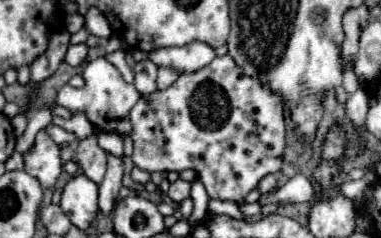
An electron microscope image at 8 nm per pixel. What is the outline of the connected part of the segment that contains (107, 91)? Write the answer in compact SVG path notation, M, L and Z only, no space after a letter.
M99 57L95 61L89 61L85 63L83 67L83 79L85 79L85 87L83 89L75 89L71 85L63 85L59 91L57 91L57 99L55 103L69 109L69 111L83 111L89 121L101 129L101 131L115 131L119 135L129 135L131 131L131 123L129 123L129 111L131 107L139 101L141 93L123 81L119 69L109 63L105 57Z

